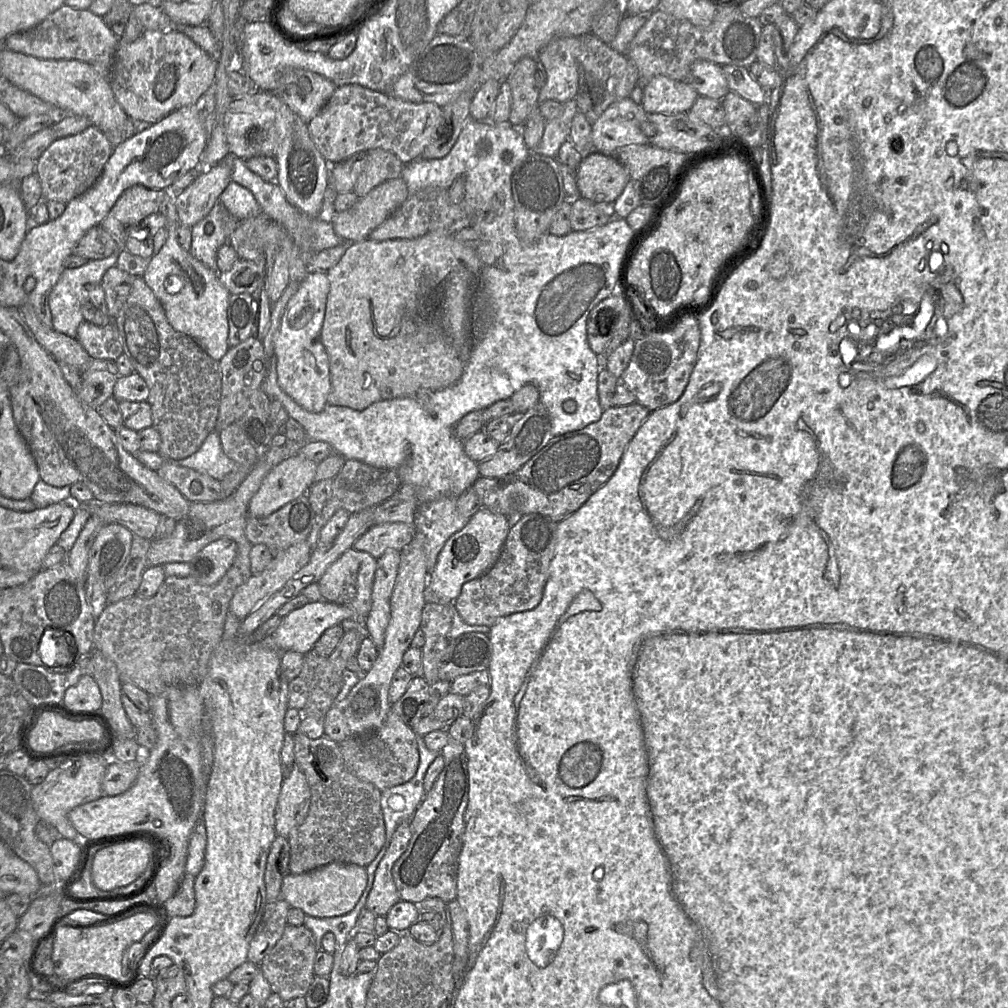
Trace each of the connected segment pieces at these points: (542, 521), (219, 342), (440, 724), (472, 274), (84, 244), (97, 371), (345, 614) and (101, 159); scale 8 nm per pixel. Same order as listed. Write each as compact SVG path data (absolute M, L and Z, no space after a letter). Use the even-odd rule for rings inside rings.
M528 513L510 527L509 533L498 560L482 576L463 584L461 593L454 601L461 619L470 625L491 627L499 618L534 609L541 602L545 584L548 579L549 565L553 558L556 542L557 523L549 517L538 513Z
M172 192L163 193L159 212L166 217L168 236L161 250L150 258L142 277L162 304L170 325L194 339L212 359L219 362L229 349L227 309L230 293L219 281L218 272L178 245L176 232L180 221Z
M449 692L440 700L434 711L421 719L413 730L416 735L421 737L436 730L447 731L453 722L462 715L463 708L464 697Z
M427 233L415 239L372 240L364 239L351 242L339 262L327 271L329 292L320 339L329 357L331 390L327 405L344 406L362 411L382 400L402 397L414 397L421 388L433 391L449 387L456 383L463 374L471 351L479 340L476 336L474 319L476 314L476 296L479 286L484 281L480 275L481 262L472 248L459 243L453 235L446 233Z
M100 225L90 228L80 239L72 254L89 260L103 259L121 249L120 243Z
M91 358L87 363L87 367L81 372L81 385L78 389L74 389L78 399L85 405L93 409L98 409L99 406L113 396L114 385L117 382L120 374L118 372L115 361L101 360Z
M328 601L309 602L282 618L278 628L271 634L274 647L280 651L295 651L306 654L311 651L323 632L347 619L364 620L355 610Z
M93 125L78 134L57 138L36 161L35 173L41 183L43 201L67 204L91 188L100 178L113 150L105 134Z

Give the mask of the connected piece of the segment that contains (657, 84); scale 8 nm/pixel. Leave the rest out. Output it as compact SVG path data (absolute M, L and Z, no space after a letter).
M655 76L643 88L641 106L646 113L677 114L690 111L698 96L684 81Z

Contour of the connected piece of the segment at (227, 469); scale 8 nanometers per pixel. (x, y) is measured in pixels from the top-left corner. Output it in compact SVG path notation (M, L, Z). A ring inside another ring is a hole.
M216 430L208 434L194 454L185 459L173 460L173 462L219 481L223 480L235 467L235 463L223 452L220 433Z

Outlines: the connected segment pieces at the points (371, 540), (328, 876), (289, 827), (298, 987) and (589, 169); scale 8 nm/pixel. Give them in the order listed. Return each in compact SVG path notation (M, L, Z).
M395 522L373 525L354 542L352 548L378 559L388 550L401 551L415 535L414 524Z
M334 862L301 874L287 873L282 880L280 897L306 915L336 917L349 913L355 907L366 886L366 867Z
M296 766L283 781L275 812L277 836L288 838L306 819L311 792L303 772Z
M287 924L281 938L259 964L259 970L270 984L272 992L278 994L286 1002L296 997L303 997L307 993L316 976L314 973L316 954L312 931L304 924L299 926Z
M591 151L577 166L578 197L592 203L614 202L629 181L629 174L612 152Z

